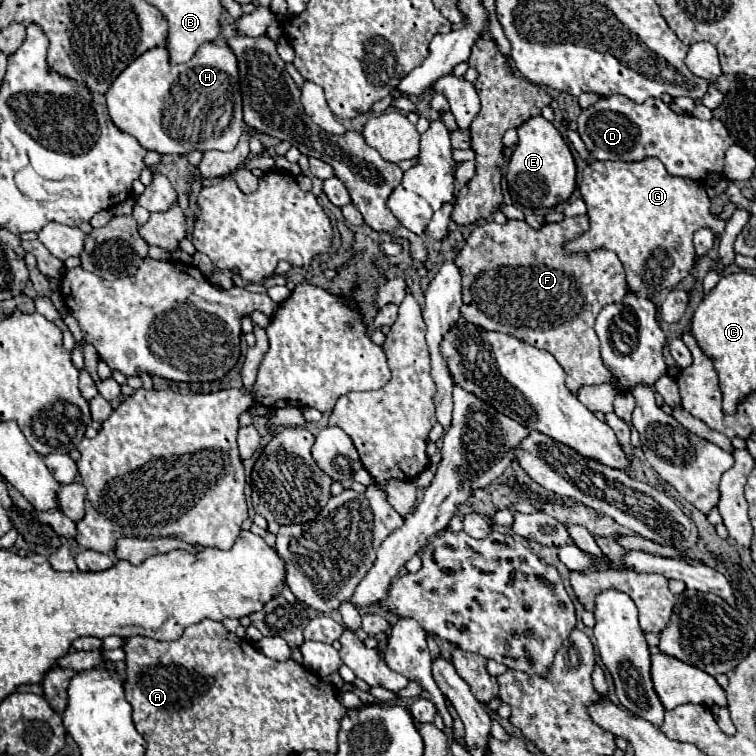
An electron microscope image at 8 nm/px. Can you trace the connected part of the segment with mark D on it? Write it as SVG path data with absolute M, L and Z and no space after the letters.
M611 95L611 97L601 97L593 107L587 107L581 111L579 119L579 135L591 153L593 159L601 161L641 161L645 157L657 157L671 175L679 177L691 177L693 181L705 181L711 173L721 173L723 171L723 159L727 147L733 145L725 125L719 119L711 121L701 121L693 115L679 115L675 113L667 103L661 99L647 99L645 103L633 103L631 99L625 99L623 95Z

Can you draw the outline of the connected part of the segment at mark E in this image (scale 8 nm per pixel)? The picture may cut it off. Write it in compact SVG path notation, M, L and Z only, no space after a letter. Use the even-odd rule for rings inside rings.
M541 115L525 121L519 129L519 143L507 167L507 183L513 201L529 209L549 209L563 203L575 191L575 161L561 133Z

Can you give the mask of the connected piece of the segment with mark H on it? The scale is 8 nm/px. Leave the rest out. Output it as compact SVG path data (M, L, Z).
M205 43L205 45L199 47L199 51L195 53L195 57L193 57L189 63L183 63L183 65L171 65L171 63L169 63L169 51L167 51L167 47L155 47L155 49L145 51L141 57L137 57L137 59L113 81L113 85L109 87L109 91L107 91L107 95L105 95L105 99L107 99L107 109L109 109L109 117L111 117L111 121L113 121L121 131L133 135L143 149L147 149L147 151L157 151L157 153L161 153L161 155L187 155L187 153L191 153L191 151L195 151L195 149L199 149L199 151L209 151L209 149L233 151L235 145L237 145L237 141L239 141L239 137L243 135L243 125L245 125L245 123L243 123L243 115L241 115L241 91L239 91L239 83L233 83L231 77L239 77L239 69L237 69L237 59L235 59L233 51L231 51L227 45L221 47L221 45L217 45L217 43Z

